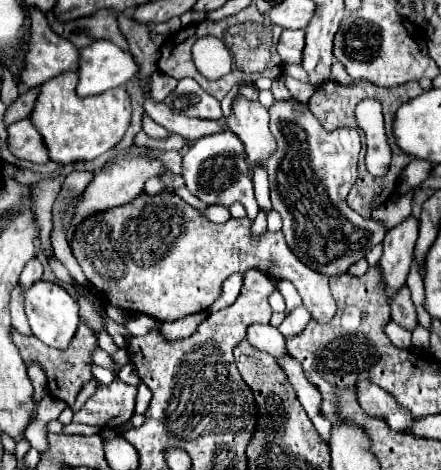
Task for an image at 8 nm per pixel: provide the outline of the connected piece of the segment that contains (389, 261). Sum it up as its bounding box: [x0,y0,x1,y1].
[378,215,418,297]

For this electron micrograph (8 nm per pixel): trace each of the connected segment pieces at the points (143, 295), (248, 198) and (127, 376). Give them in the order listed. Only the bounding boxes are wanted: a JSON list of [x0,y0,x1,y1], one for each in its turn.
[[70,189,336,321],[182,129,258,219],[117,363,141,386]]

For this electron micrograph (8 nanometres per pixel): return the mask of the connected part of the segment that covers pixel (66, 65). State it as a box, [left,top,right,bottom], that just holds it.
[20,7,80,87]

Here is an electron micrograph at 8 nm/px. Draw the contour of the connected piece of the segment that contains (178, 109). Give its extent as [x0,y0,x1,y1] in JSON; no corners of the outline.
[164,79,222,119]

